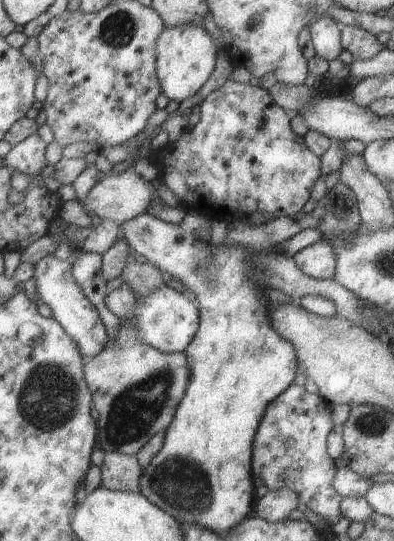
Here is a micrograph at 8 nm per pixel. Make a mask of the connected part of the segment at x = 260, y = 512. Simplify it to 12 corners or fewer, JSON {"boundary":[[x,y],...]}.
{"boundary":[[289,487],[256,498],[254,515],[270,523],[298,509]]}

